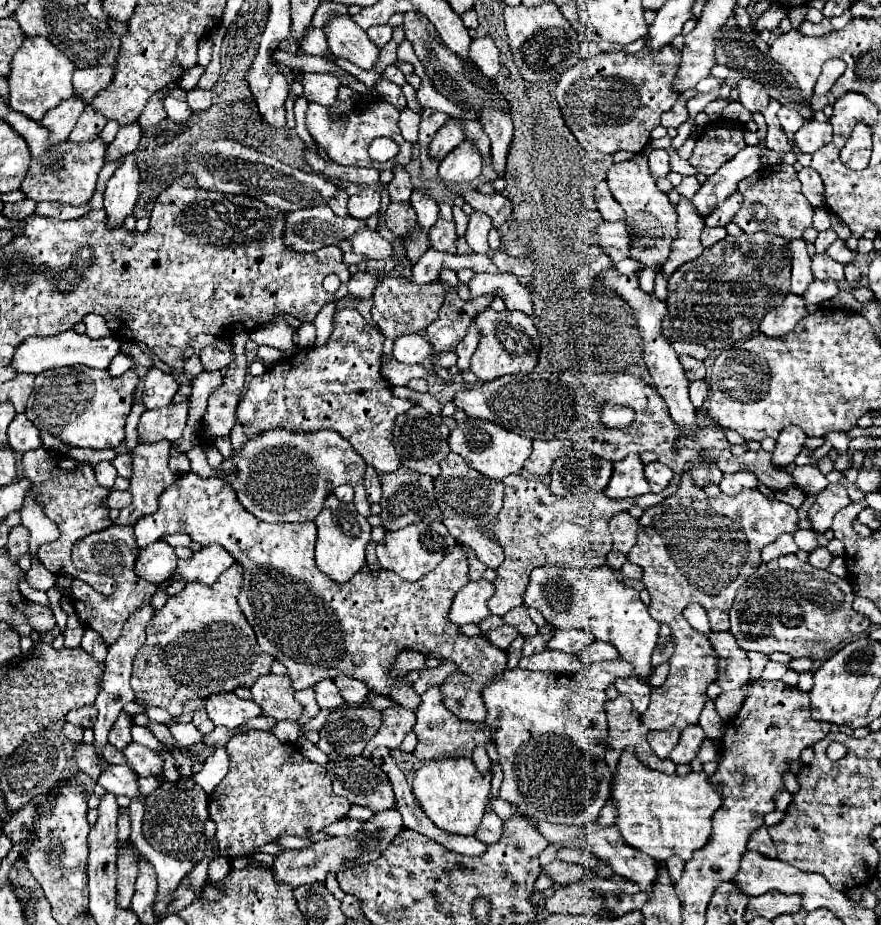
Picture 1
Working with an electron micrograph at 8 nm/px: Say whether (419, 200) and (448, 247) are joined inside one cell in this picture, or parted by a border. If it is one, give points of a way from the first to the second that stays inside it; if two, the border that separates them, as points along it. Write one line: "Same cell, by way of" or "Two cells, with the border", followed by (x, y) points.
Two cells, with the border (428, 232), (429, 229), (431, 229), (431, 227), (436, 223), (436, 220), (438, 219), (438, 204)

